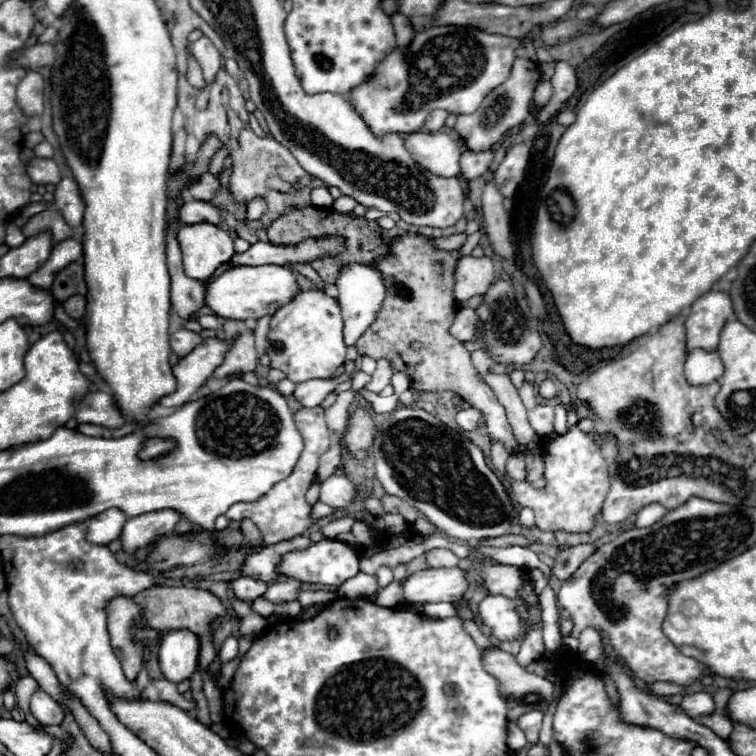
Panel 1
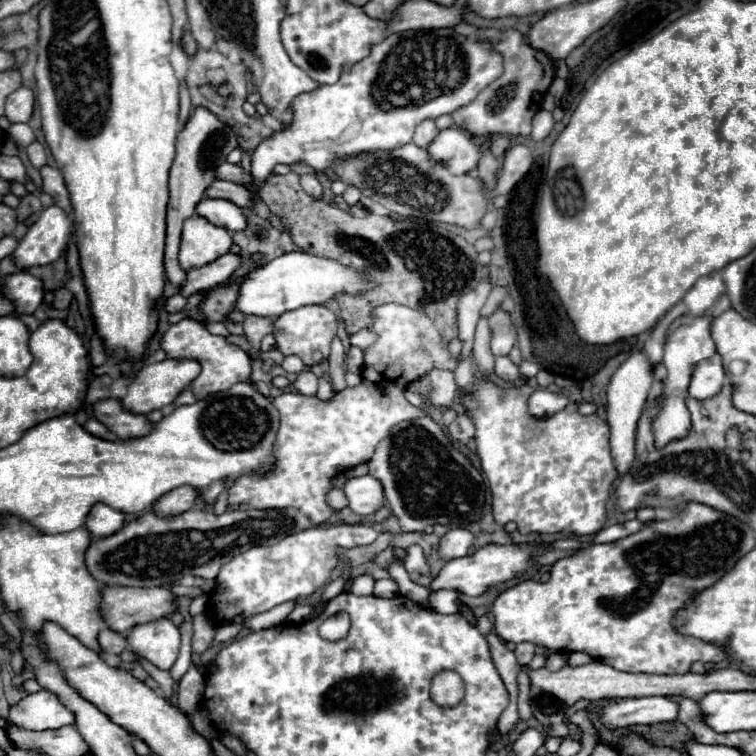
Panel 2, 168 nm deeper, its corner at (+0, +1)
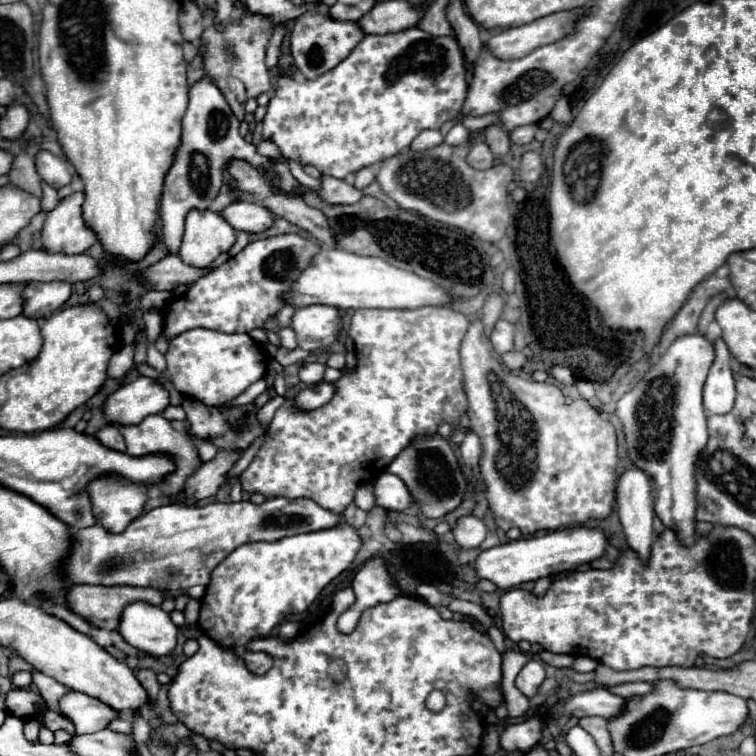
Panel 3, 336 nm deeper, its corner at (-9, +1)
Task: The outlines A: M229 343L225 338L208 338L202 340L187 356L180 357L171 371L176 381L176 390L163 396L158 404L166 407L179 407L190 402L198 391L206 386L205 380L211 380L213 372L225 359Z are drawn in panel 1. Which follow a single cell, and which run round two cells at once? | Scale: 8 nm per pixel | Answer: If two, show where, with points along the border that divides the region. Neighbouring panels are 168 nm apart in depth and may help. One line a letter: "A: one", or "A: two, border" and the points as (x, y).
A: one

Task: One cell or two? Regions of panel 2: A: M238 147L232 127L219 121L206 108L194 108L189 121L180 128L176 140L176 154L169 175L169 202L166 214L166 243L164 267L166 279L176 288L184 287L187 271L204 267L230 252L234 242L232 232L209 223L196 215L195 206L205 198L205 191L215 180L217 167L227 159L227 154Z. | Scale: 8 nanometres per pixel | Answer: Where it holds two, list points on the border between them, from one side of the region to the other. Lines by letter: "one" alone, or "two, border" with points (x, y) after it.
A: two, border (195, 215), (190, 216), (181, 227), (177, 258), (180, 267), (185, 272)

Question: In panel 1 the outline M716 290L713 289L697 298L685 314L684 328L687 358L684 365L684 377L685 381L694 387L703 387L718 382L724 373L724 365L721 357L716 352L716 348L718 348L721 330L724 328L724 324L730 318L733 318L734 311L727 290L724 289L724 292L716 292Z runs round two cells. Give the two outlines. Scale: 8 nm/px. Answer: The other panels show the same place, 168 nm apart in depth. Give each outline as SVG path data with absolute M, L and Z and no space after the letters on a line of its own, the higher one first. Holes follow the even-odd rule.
M713 289L697 298L687 310L684 320L686 353L703 349L714 352L724 324L733 318L733 303L730 294Z
M696 349L686 355L684 377L690 385L703 387L718 382L723 376L724 365L716 351Z

